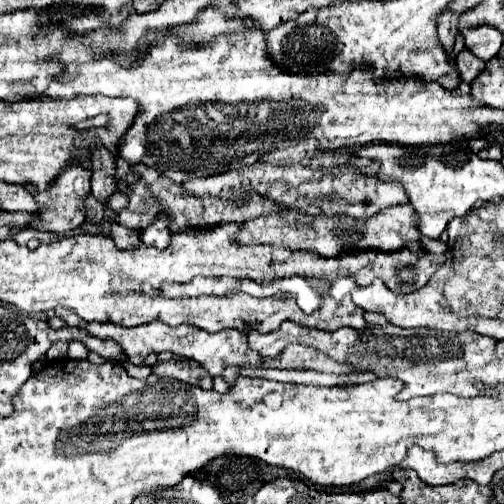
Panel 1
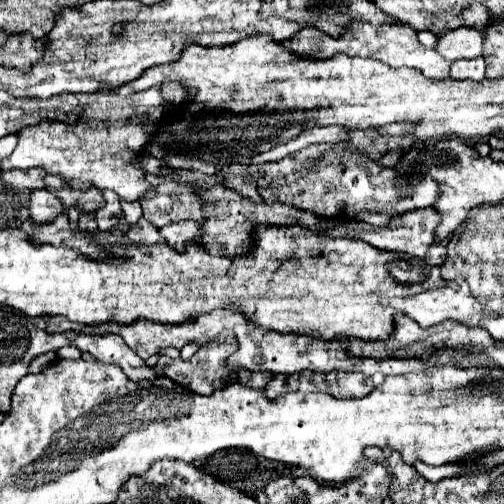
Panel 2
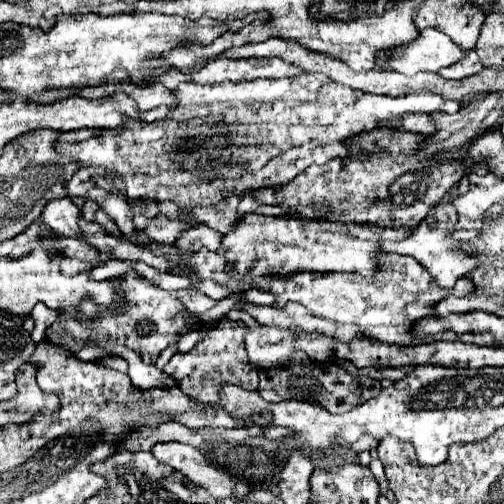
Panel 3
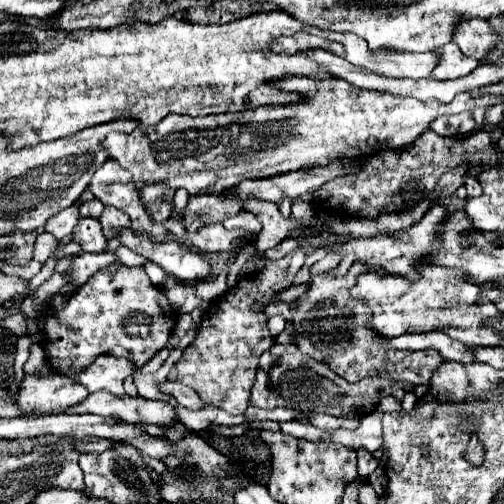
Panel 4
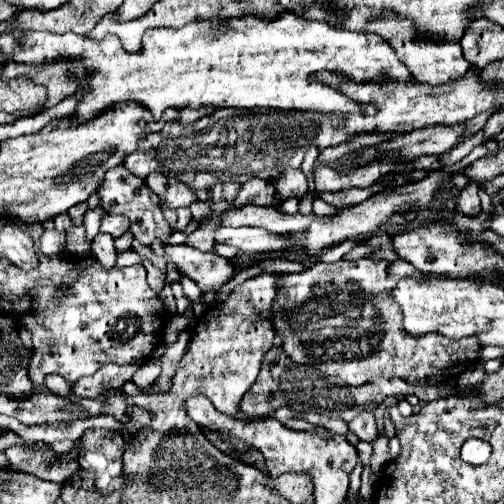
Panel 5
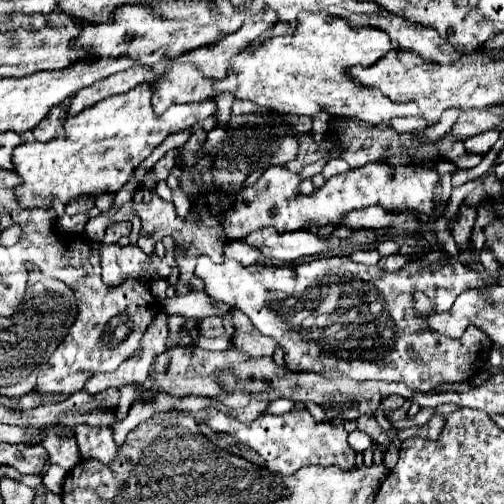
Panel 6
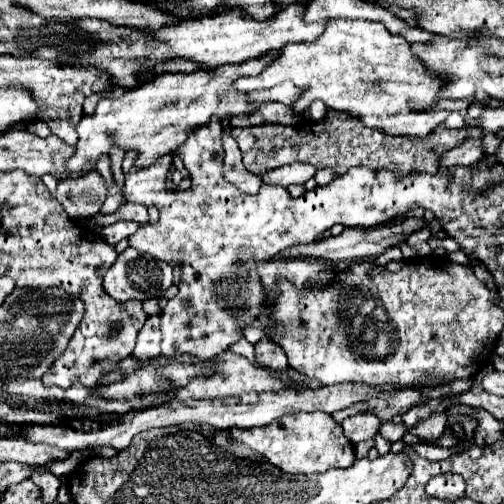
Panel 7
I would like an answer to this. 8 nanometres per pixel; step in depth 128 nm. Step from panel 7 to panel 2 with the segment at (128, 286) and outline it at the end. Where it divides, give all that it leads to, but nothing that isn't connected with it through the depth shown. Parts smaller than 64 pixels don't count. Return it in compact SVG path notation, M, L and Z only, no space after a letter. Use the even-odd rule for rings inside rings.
M38 188L28 194L28 212L30 218L34 218L34 222L50 222L60 212L64 212L64 208L58 198L54 198L44 188Z

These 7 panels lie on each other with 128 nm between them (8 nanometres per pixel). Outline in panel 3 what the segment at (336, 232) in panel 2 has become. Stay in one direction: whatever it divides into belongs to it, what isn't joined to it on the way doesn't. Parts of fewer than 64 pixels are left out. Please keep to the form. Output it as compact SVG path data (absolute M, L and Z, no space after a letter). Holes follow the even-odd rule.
M440 202L436 206L436 210L432 214L428 214L416 228L412 228L412 232L404 240L382 242L380 250L414 256L422 266L428 268L428 272L432 276L436 276L440 286L452 288L458 278L462 278L464 274L468 274L476 266L476 258L466 254L466 252L462 252L460 250L460 242L450 238L450 234L454 230L454 224L456 224L456 210L454 210L454 206L450 202Z

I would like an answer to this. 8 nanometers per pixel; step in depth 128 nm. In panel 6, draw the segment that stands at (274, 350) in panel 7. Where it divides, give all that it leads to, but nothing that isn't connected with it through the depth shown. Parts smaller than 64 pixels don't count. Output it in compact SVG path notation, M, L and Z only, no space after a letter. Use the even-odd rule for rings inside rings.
M252 330L250 334L234 332L234 336L232 336L232 346L230 346L230 348L238 350L238 352L244 352L244 354L248 354L248 356L263 357L272 356L276 346L278 346L276 340L270 340L268 336Z

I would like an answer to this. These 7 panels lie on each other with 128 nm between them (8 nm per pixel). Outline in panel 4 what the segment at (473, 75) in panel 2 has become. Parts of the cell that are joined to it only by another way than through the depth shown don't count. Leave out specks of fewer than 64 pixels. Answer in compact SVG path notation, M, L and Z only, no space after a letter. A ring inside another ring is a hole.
M450 42L444 48L440 48L440 64L438 64L438 70L434 70L430 78L434 78L434 80L454 80L454 78L468 76L478 66L480 66L478 60L464 56L460 52L460 48L456 48L456 44Z

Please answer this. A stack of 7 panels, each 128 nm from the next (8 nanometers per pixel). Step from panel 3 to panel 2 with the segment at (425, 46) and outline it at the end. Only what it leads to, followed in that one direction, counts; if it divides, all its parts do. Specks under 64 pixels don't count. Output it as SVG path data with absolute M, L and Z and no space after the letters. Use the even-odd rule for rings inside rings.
M456 28L438 38L436 50L450 62L460 58L478 58L484 50L484 28Z

